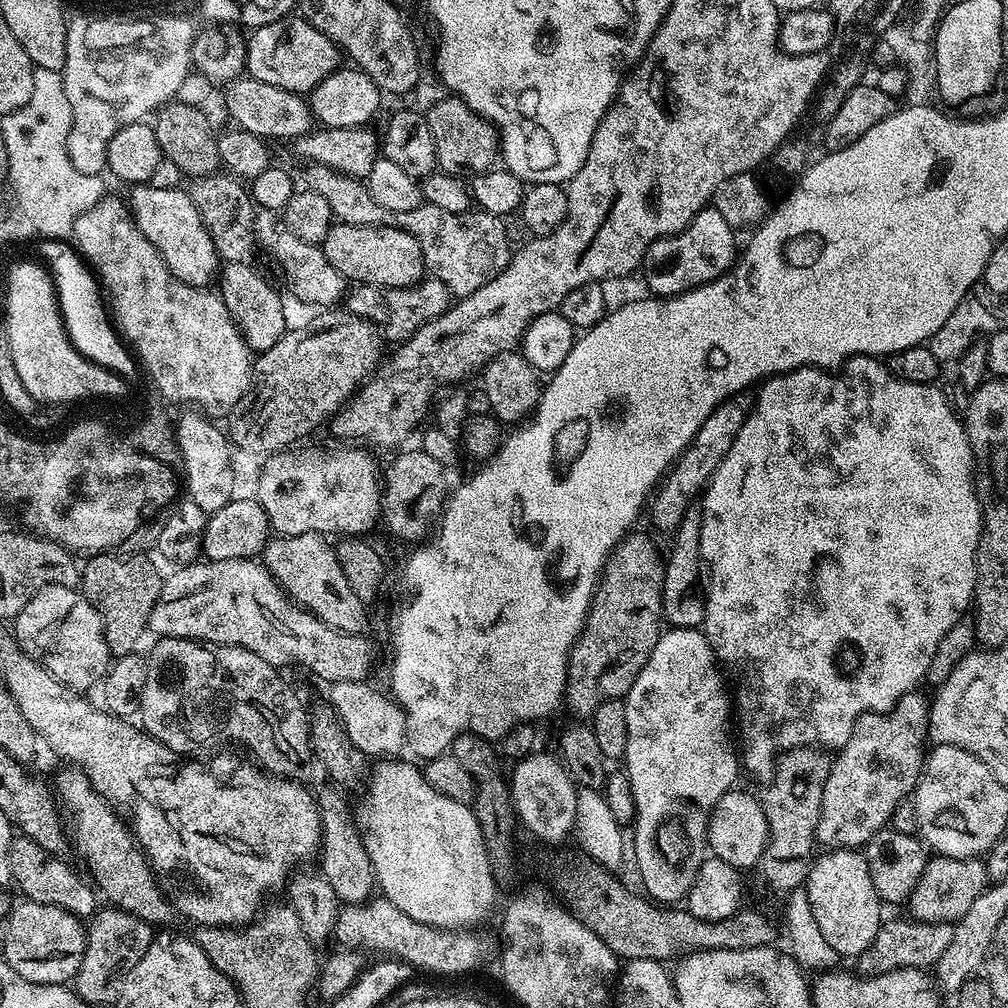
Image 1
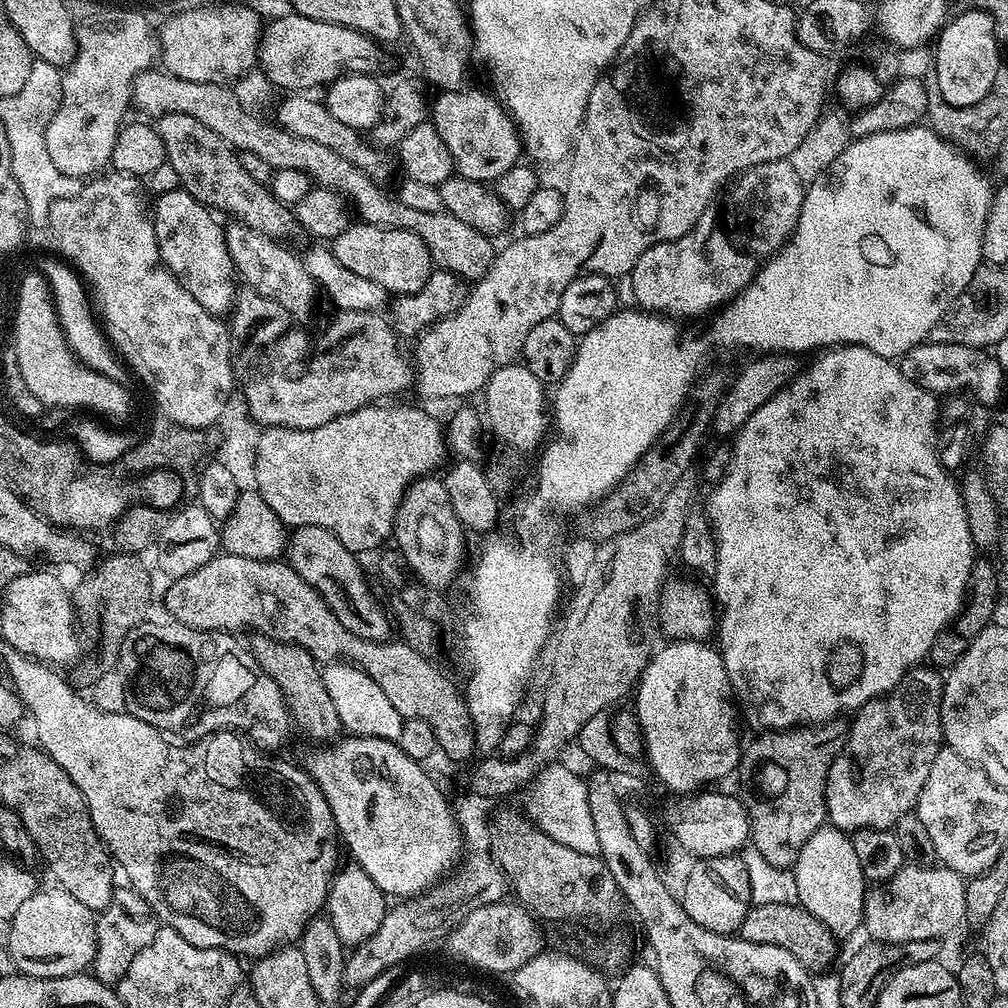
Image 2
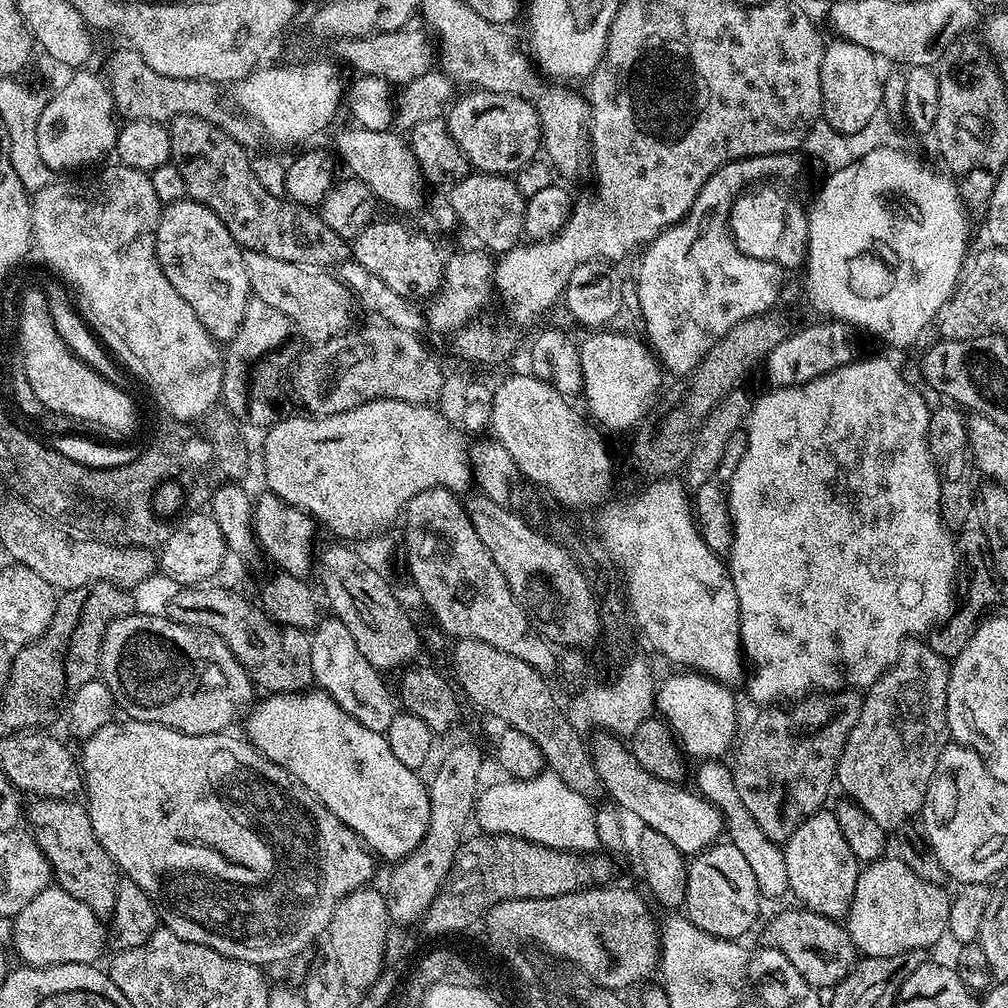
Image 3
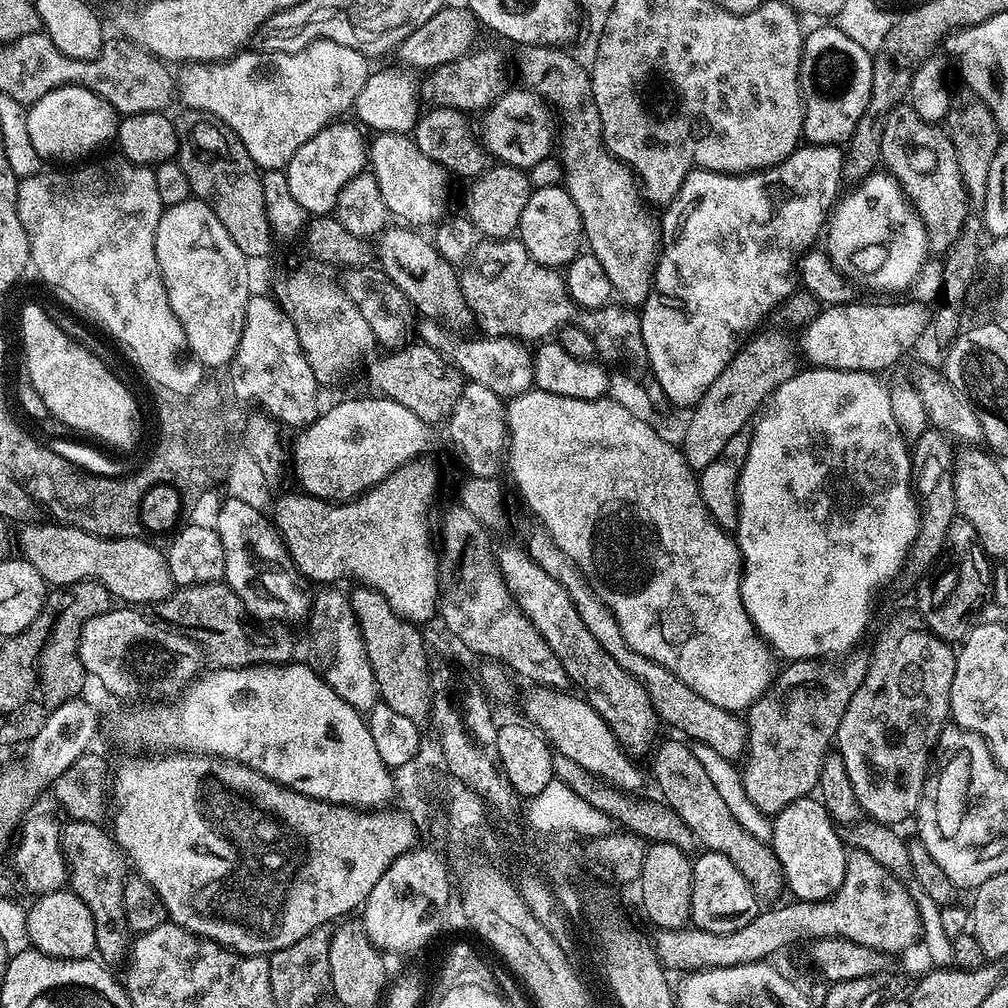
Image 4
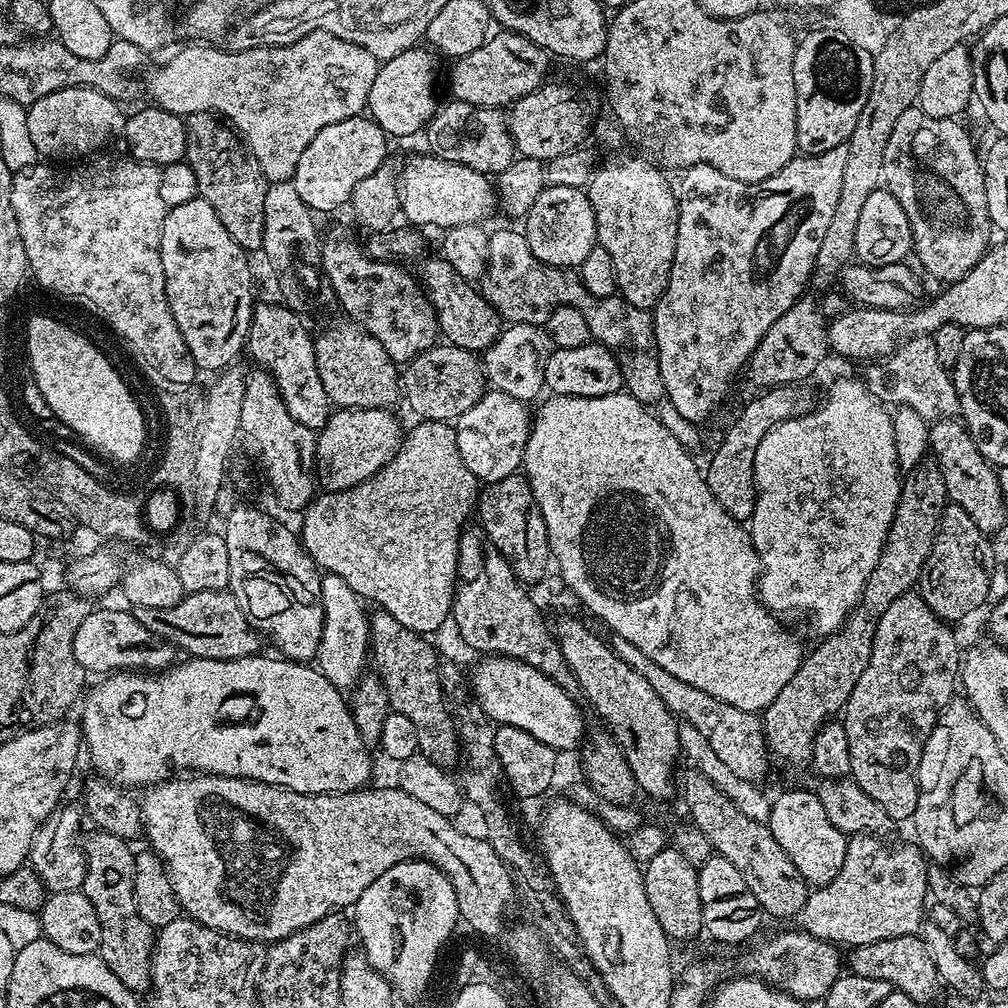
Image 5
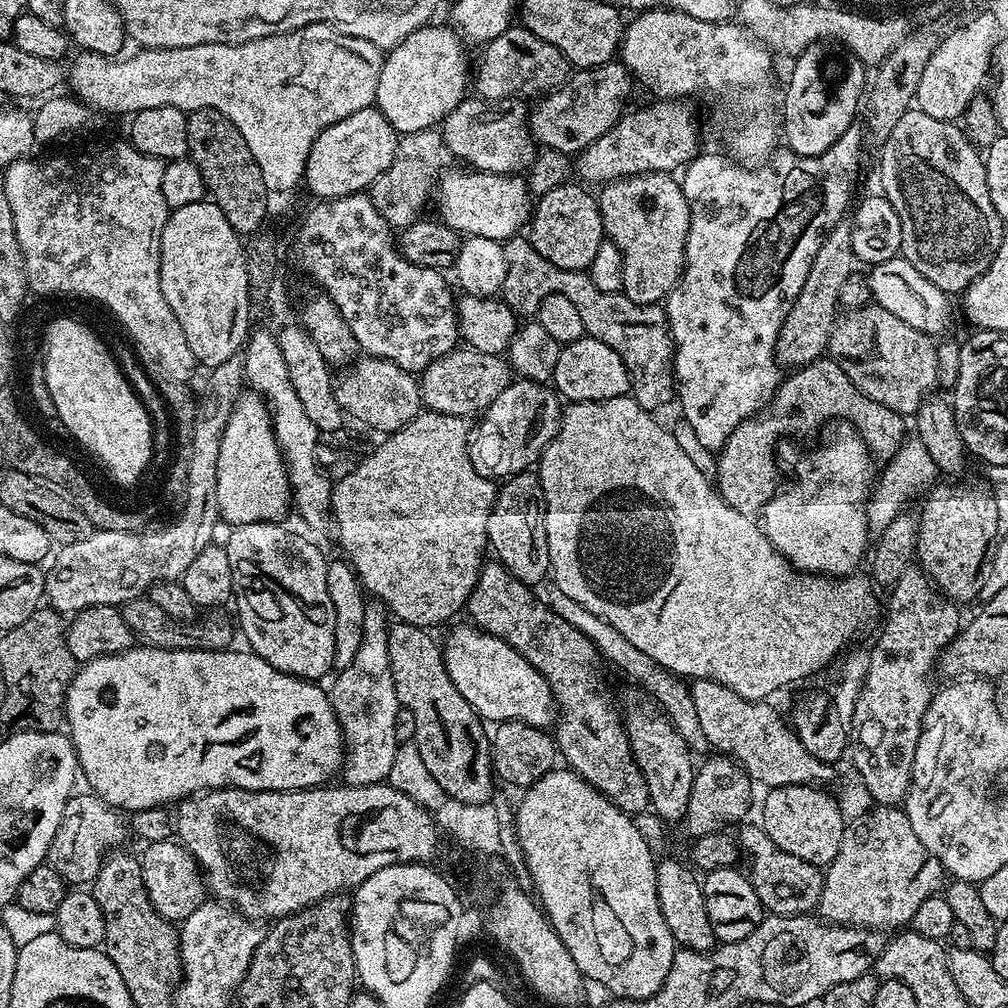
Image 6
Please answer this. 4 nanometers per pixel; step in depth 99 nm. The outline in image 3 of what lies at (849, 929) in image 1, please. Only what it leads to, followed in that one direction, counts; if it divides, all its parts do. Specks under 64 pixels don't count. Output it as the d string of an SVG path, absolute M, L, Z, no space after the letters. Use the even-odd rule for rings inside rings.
M821 810L805 818L794 834L783 841L782 847L791 895L796 895L800 899L797 901L812 912L837 922L843 921L854 898L854 886L858 882L861 865L854 858L846 838L842 838L835 811Z

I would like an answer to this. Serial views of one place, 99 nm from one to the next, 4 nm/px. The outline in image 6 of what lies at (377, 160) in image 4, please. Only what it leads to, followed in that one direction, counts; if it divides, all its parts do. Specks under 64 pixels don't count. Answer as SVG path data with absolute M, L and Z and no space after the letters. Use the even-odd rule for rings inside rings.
M448 170L441 175L435 189L434 189L434 208L436 208L440 213L438 213L439 219L444 222L444 224L453 229L456 233L459 233L461 237L467 238L469 236L477 236L478 238L494 238L498 241L505 241L512 239L513 236L517 235L527 225L534 207L533 197L530 195L525 177L520 174L513 174L510 176L503 176L502 174L494 174L493 172L478 172L475 170L463 170L464 172L452 172L453 170Z

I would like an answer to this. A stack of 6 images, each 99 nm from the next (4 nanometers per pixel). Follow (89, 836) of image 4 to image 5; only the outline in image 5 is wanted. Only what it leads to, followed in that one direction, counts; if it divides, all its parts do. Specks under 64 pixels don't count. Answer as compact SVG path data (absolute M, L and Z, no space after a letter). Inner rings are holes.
M93 831L88 841L83 841L84 856L88 860L86 878L82 889L90 898L98 914L98 926L102 926L102 942L99 957L110 966L114 978L132 992L147 993L152 987L152 945L154 929L138 914L134 898L134 874L136 852L127 839L103 831Z

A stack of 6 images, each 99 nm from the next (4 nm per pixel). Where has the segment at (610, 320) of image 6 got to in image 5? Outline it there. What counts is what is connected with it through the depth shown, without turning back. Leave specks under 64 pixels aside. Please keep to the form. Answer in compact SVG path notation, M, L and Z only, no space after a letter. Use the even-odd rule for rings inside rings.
M500 228L496 233L493 231L488 237L488 270L479 281L478 287L484 299L491 303L493 310L500 316L501 321L508 324L547 325L548 316L554 308L558 308L562 304L572 304L574 300L575 307L579 308L581 314L588 320L591 339L595 343L601 344L607 352L611 352L612 357L618 362L620 373L624 379L624 388L628 395L645 406L652 406L652 403L655 405L657 402L663 401L665 399L664 383L662 382L660 363L656 353L656 339L652 329L651 315L643 308L630 306L630 302L626 302L619 294L596 300L588 294L587 290L577 287L575 289L575 300L572 298L572 292L568 289L568 284L564 280L544 280L540 284L540 279L544 276L543 271L545 272L545 269L542 267L540 260L534 258L534 254L528 249L523 231L516 229L515 232L512 228Z

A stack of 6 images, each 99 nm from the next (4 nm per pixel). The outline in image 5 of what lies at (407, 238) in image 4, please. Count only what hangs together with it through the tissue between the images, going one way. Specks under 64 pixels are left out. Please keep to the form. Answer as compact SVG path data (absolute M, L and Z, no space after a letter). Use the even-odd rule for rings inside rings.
M443 258L423 261L424 269L418 272L418 279L436 311L436 327L447 343L458 346L473 354L482 354L494 343L502 331L500 316L485 300L475 283L463 280Z

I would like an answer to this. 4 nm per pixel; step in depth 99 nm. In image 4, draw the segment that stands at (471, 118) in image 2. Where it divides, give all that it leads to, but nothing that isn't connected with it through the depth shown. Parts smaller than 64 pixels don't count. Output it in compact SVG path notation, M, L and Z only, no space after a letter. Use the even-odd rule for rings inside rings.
M523 87L506 90L479 117L478 139L493 161L525 170L554 152L554 116L549 105Z

